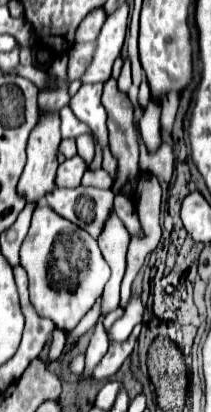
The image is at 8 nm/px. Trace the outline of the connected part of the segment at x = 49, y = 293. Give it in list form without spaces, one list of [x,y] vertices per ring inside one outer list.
[[[40,202],[32,214],[32,224],[20,250],[20,264],[28,274],[30,302],[34,310],[42,318],[50,318],[54,326],[64,332],[78,326],[110,278],[110,268],[96,242],[88,238],[88,232],[52,212],[46,202]]]

